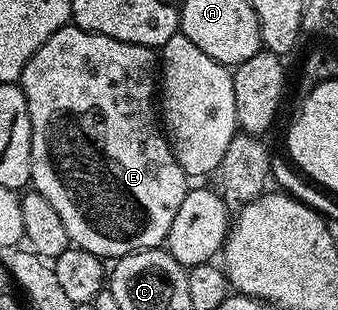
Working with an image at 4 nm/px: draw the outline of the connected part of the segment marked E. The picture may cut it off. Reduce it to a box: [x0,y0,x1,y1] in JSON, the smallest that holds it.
[19,23,190,259]

